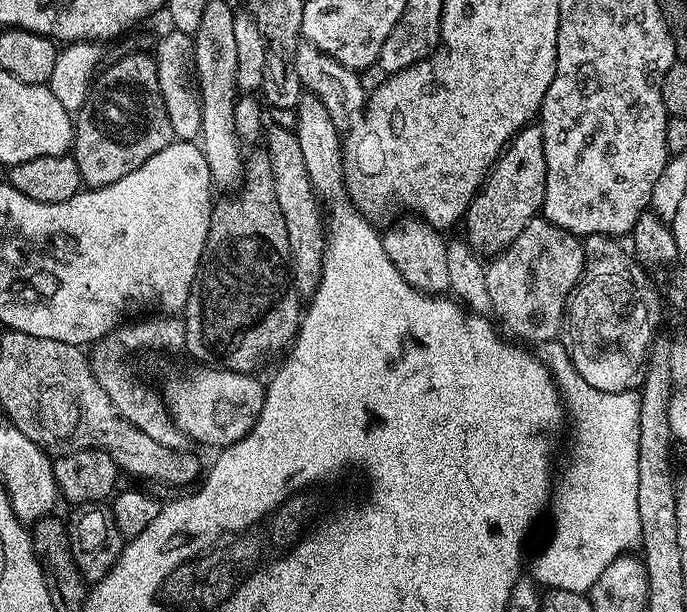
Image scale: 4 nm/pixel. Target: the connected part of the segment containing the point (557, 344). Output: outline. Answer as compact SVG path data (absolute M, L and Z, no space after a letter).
M559 339L543 341L539 348L540 361L552 373L552 379L556 381L556 388L564 401L566 416L570 424L572 420L572 457L569 458L568 465L564 468L564 473L561 476L559 473L558 483L555 485L554 495L550 501L550 516L551 512L553 516L552 537L549 538L548 545L537 554L536 561L532 564L533 574L531 573L531 575L533 577L549 576L555 587L584 594L587 593L590 586L594 586L594 582L598 582L598 577L602 575L602 570L606 570L606 566L610 566L610 562L614 562L619 556L631 553L640 543L640 523L638 522L638 414L640 413L640 398L632 390L626 392L594 390L594 386L590 386L590 382L586 382L586 378L582 378L582 374L578 374L578 370L574 370L574 366L568 357L568 352Z

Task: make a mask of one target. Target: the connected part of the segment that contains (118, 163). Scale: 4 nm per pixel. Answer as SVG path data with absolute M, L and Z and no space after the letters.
M132 52L106 68L95 77L94 87L88 93L87 102L74 116L76 165L80 171L81 181L89 189L105 188L118 182L118 178L126 178L126 174L139 172L142 162L154 158L154 154L158 154L174 140L170 114L166 114L166 102L162 102L162 94L158 86L155 55L148 53L147 56L144 52Z

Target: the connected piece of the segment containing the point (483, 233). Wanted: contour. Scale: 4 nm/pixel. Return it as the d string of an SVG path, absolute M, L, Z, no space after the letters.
M529 126L513 136L512 143L501 152L470 202L462 221L463 227L468 227L468 245L481 257L499 256L532 220L541 215L545 198L546 154L542 146L542 130L538 126Z

